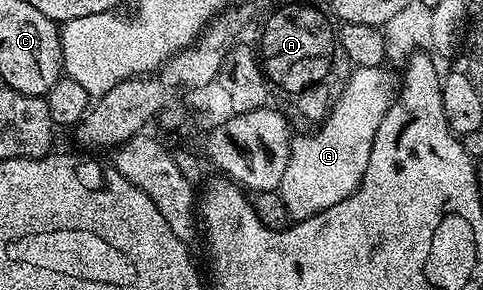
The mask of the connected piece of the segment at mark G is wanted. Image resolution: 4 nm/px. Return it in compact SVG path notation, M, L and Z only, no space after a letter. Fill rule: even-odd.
M388 67L358 68L350 71L345 89L339 99L333 104L328 117L320 121L318 132L310 136L292 137L289 145L289 161L287 170L283 170L283 182L280 186L283 202L287 202L287 210L294 221L306 220L309 216L319 214L335 202L343 202L361 184L363 174L367 170L367 158L371 158L371 146L375 138L375 130L379 130L379 122L387 114L387 110L393 105L395 99L395 76L388 72Z

